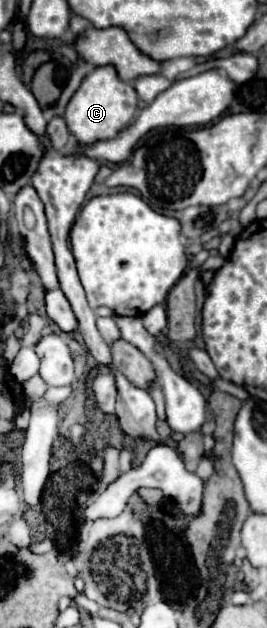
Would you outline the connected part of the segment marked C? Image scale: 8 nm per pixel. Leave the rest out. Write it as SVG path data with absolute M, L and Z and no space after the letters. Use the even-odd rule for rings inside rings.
M112 64L96 66L80 84L76 94L70 98L66 108L66 124L70 124L70 132L76 136L80 144L92 144L94 140L114 138L138 110L138 94L132 84L120 80L116 68Z

